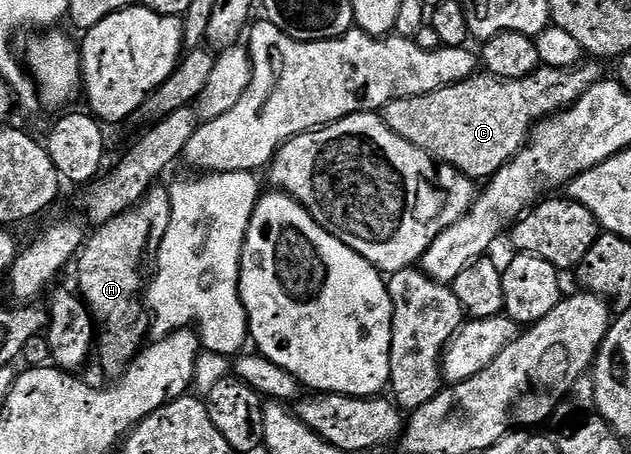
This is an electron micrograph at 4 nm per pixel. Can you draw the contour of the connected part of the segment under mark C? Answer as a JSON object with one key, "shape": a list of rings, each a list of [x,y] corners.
{"shape":[[[581,63],[574,69],[535,69],[522,79],[502,79],[492,77],[486,71],[477,72],[475,77],[467,77],[457,85],[447,85],[438,91],[430,91],[417,97],[399,97],[388,102],[382,110],[384,122],[402,139],[414,143],[422,151],[426,151],[437,162],[452,165],[459,173],[473,179],[487,179],[494,176],[510,158],[516,156],[524,145],[536,124],[545,117],[567,109],[575,103],[591,85],[602,80],[602,73],[596,65]]]}

